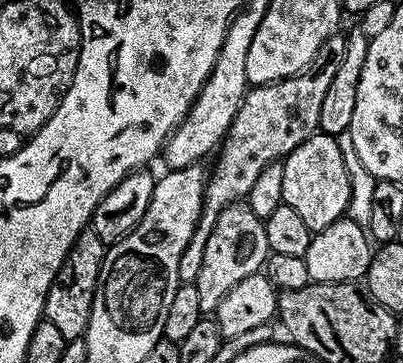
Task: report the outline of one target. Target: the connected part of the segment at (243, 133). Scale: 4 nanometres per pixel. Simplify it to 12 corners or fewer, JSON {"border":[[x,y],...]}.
{"border":[[333,35],[307,69],[250,86],[205,180],[179,257],[196,283],[219,213],[318,134],[343,61]]}

